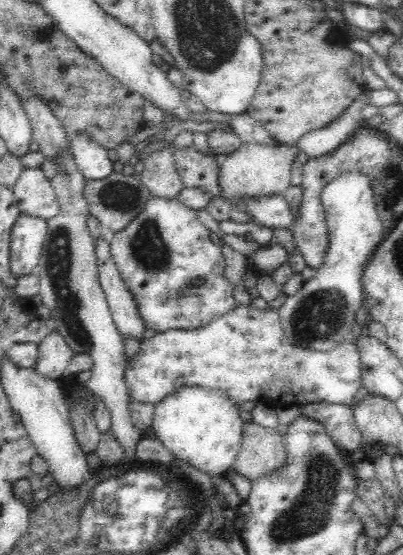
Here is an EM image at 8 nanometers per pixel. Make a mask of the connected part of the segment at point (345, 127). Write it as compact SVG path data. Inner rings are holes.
M367 89L326 126L307 132L297 142L303 159L320 158L336 150L363 122L360 111L367 106Z

